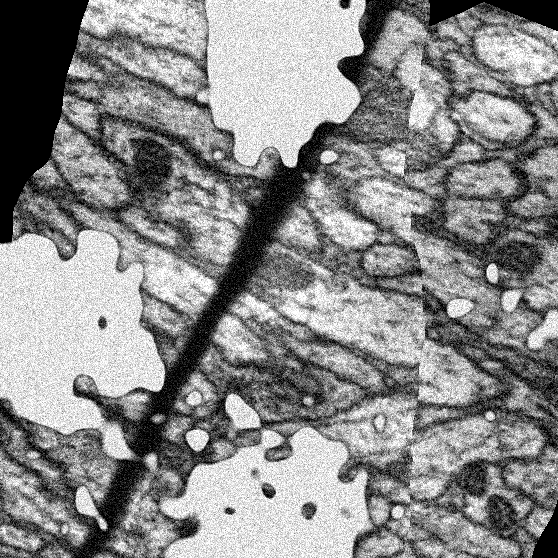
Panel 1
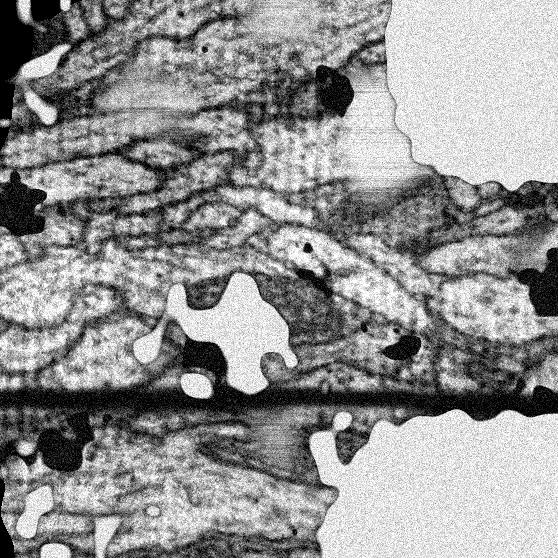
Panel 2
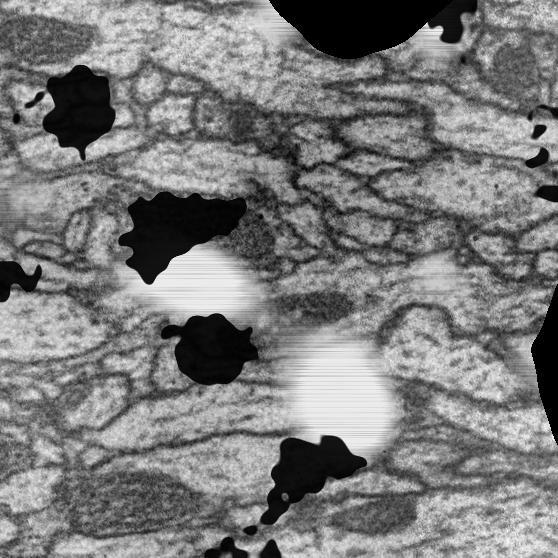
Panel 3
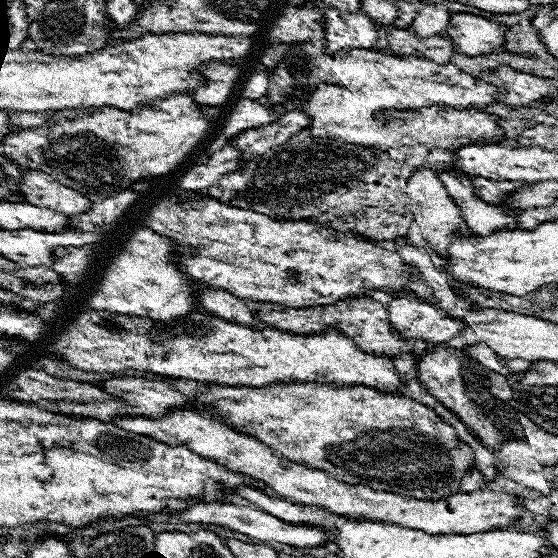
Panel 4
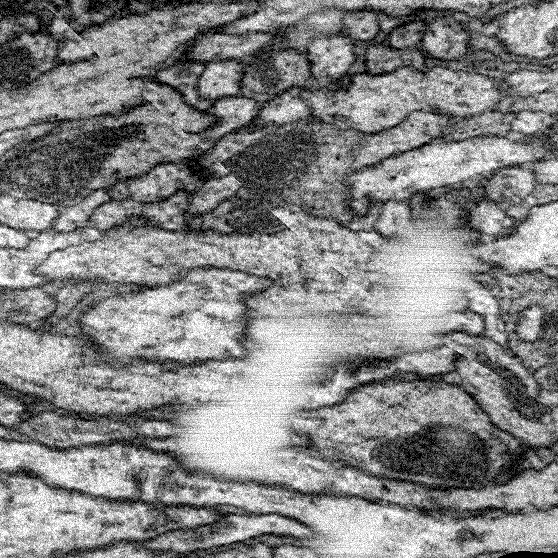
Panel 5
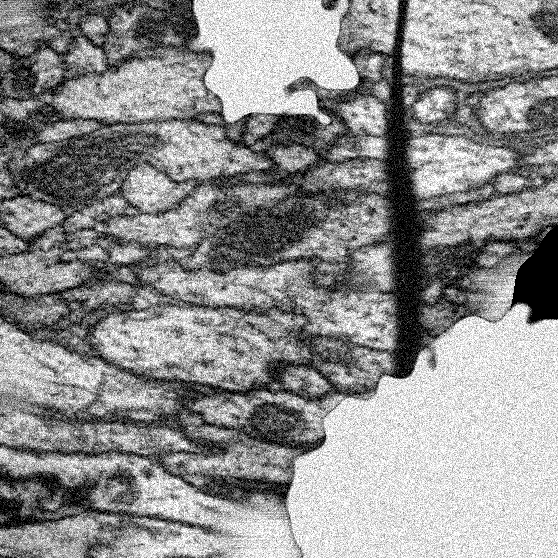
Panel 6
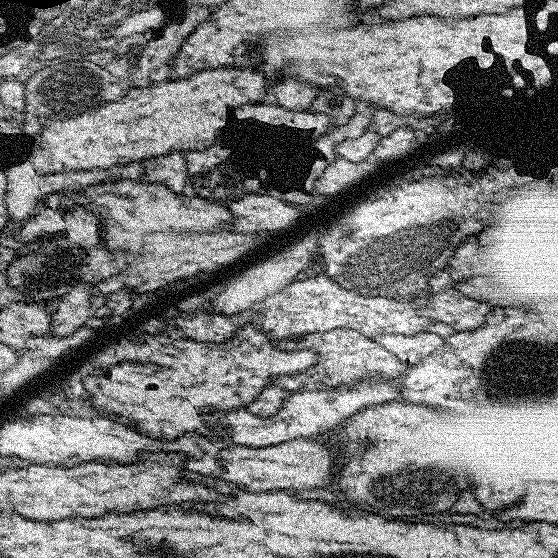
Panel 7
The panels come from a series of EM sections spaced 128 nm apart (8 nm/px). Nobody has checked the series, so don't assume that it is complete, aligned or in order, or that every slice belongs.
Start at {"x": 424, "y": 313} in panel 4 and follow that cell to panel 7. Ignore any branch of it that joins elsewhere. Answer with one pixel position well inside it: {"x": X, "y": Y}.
{"x": 410, "y": 351}

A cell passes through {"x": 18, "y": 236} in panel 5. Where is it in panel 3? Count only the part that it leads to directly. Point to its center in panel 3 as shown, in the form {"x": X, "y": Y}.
{"x": 557, "y": 263}

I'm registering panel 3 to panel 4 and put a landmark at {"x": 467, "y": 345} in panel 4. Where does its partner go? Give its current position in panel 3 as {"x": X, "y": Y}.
{"x": 65, "y": 387}

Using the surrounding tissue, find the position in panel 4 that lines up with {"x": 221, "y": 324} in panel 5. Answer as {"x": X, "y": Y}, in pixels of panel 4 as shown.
{"x": 205, "y": 306}

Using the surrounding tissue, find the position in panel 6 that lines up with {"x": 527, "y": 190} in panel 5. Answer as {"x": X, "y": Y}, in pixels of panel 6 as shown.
{"x": 499, "y": 255}

